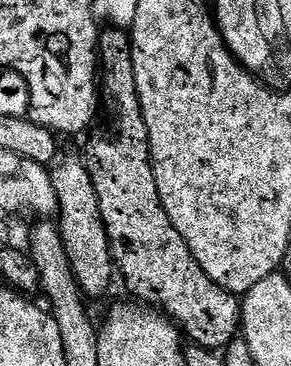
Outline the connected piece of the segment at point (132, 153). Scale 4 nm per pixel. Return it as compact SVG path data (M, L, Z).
M105 39L98 56L102 61L103 83L104 80L108 83L108 92L116 99L112 108L116 115L116 133L94 137L88 144L86 163L98 194L115 271L137 296L133 296L137 301L159 310L179 325L193 345L223 350L241 331L241 301L214 283L202 266L198 266L162 206L152 169L152 152L148 148L146 122L134 82L131 51L124 49L123 52L116 48L114 41Z

